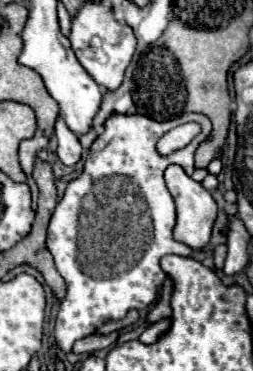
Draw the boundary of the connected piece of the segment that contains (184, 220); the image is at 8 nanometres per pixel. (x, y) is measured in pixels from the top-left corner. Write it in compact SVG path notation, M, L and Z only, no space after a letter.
M170 165L164 173L164 179L166 179L166 185L168 185L168 191L172 193L176 205L178 205L178 213L176 213L176 227L174 227L174 239L192 247L192 249L204 249L208 243L210 243L210 237L212 237L212 227L214 227L214 221L216 221L216 213L218 213L218 207L216 207L216 201L212 199L212 195L202 187L202 183L194 181L192 177L188 177L182 167L178 165Z

